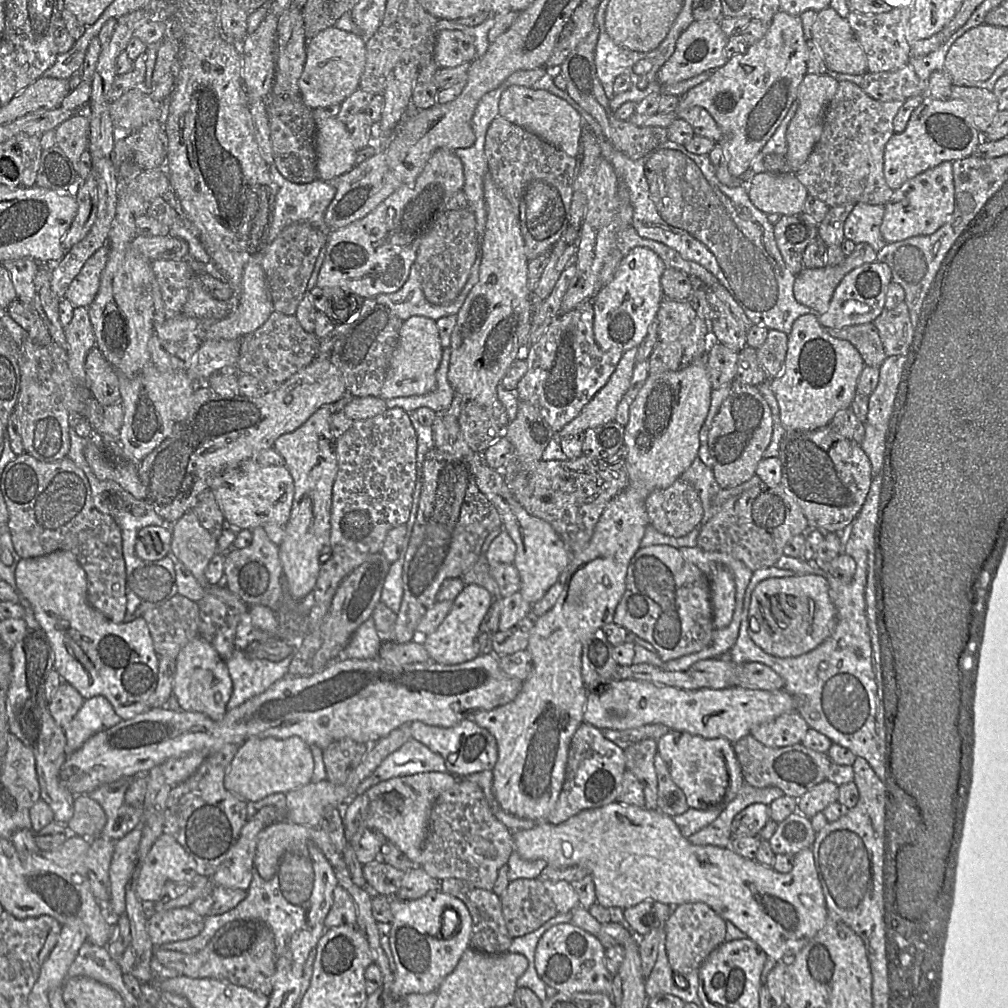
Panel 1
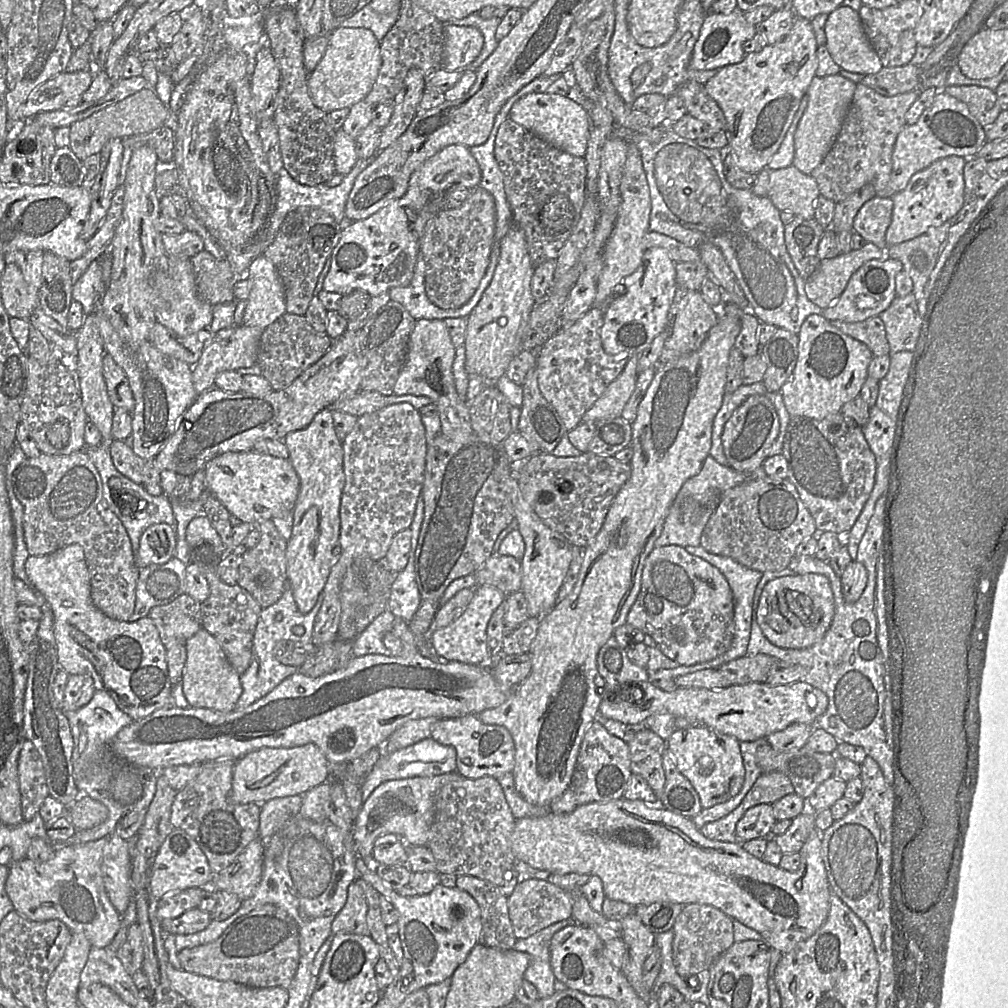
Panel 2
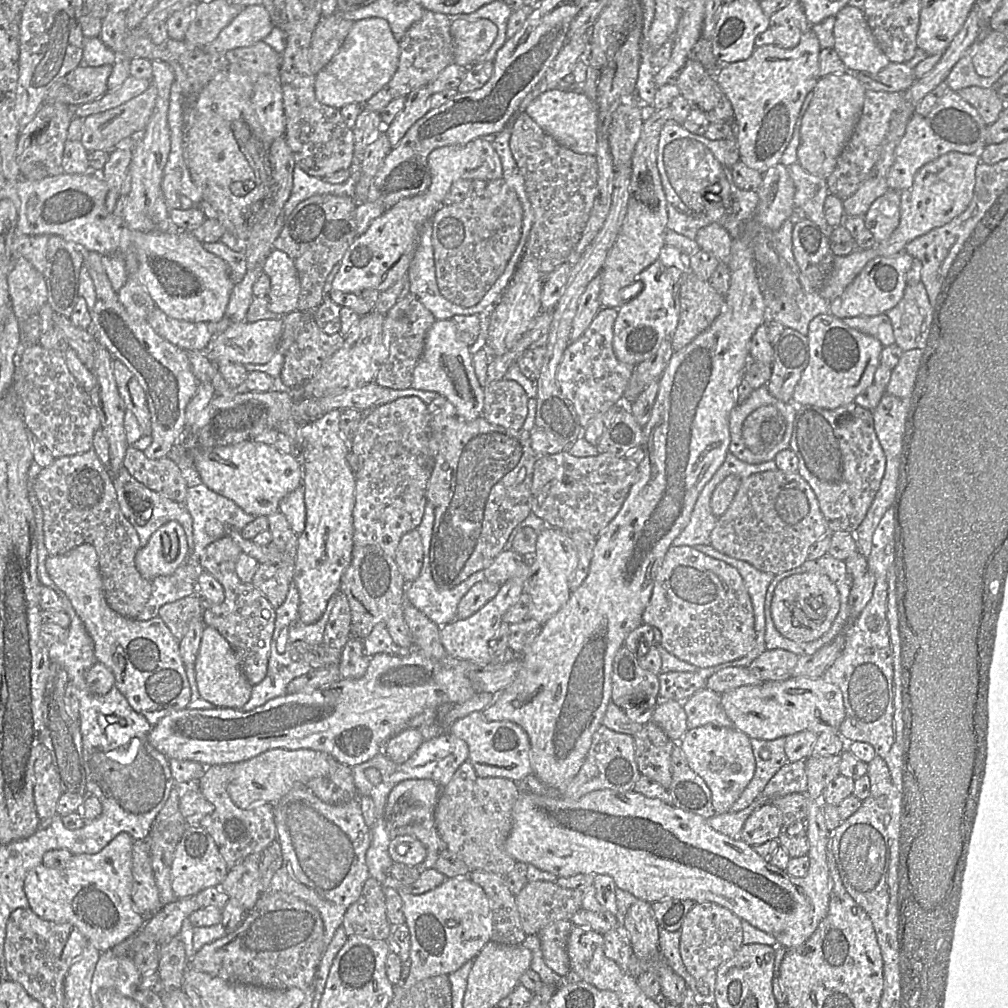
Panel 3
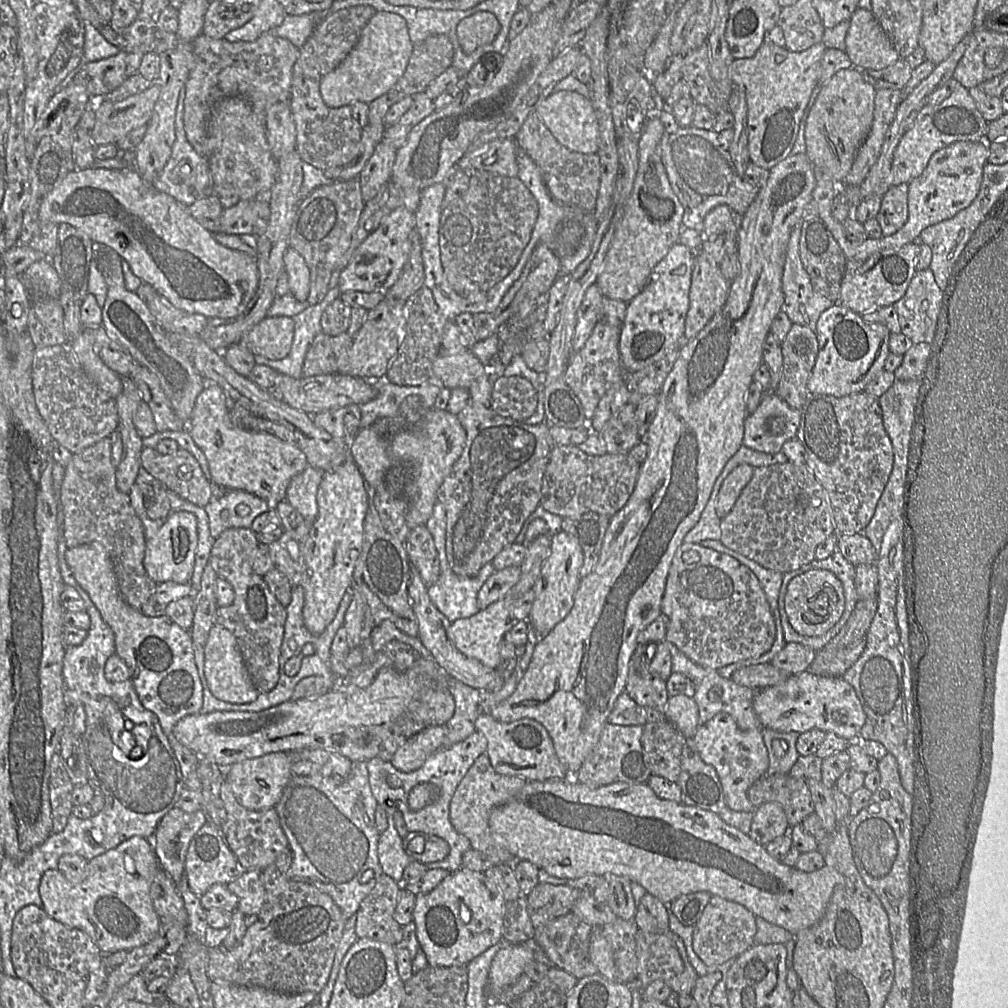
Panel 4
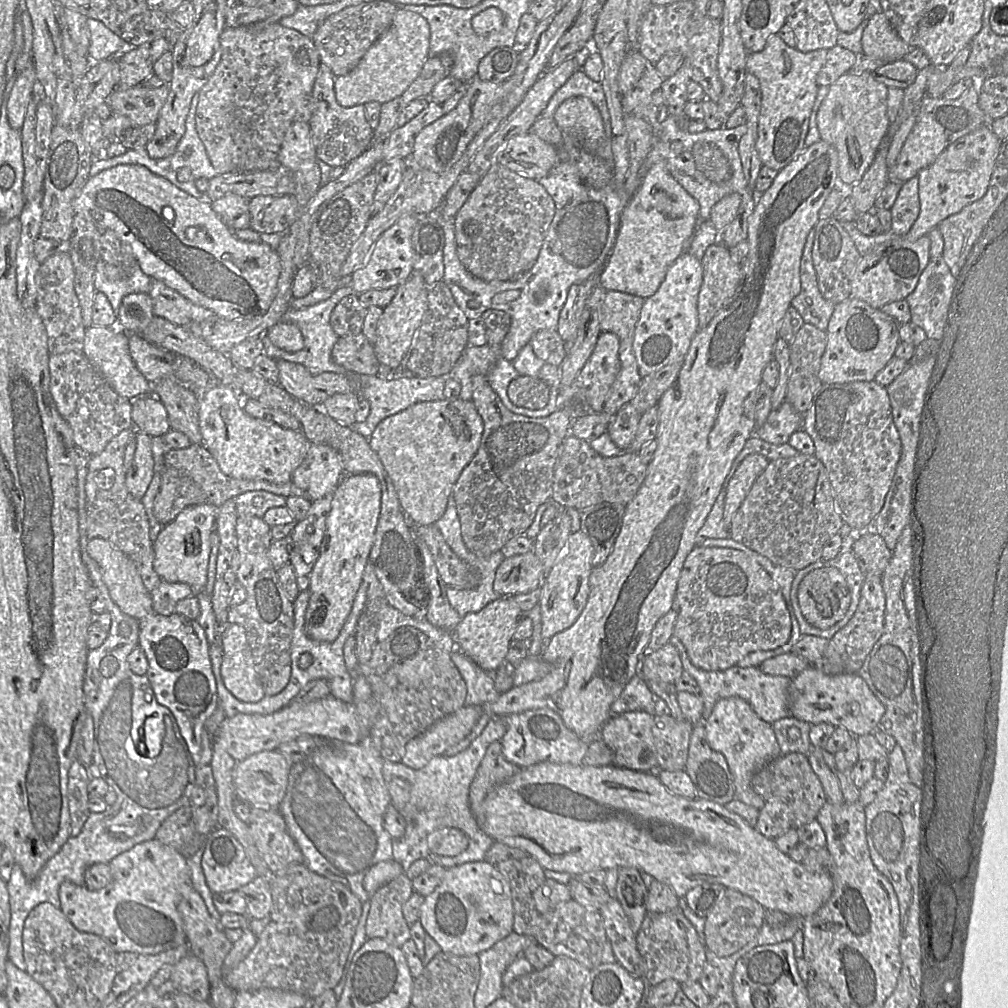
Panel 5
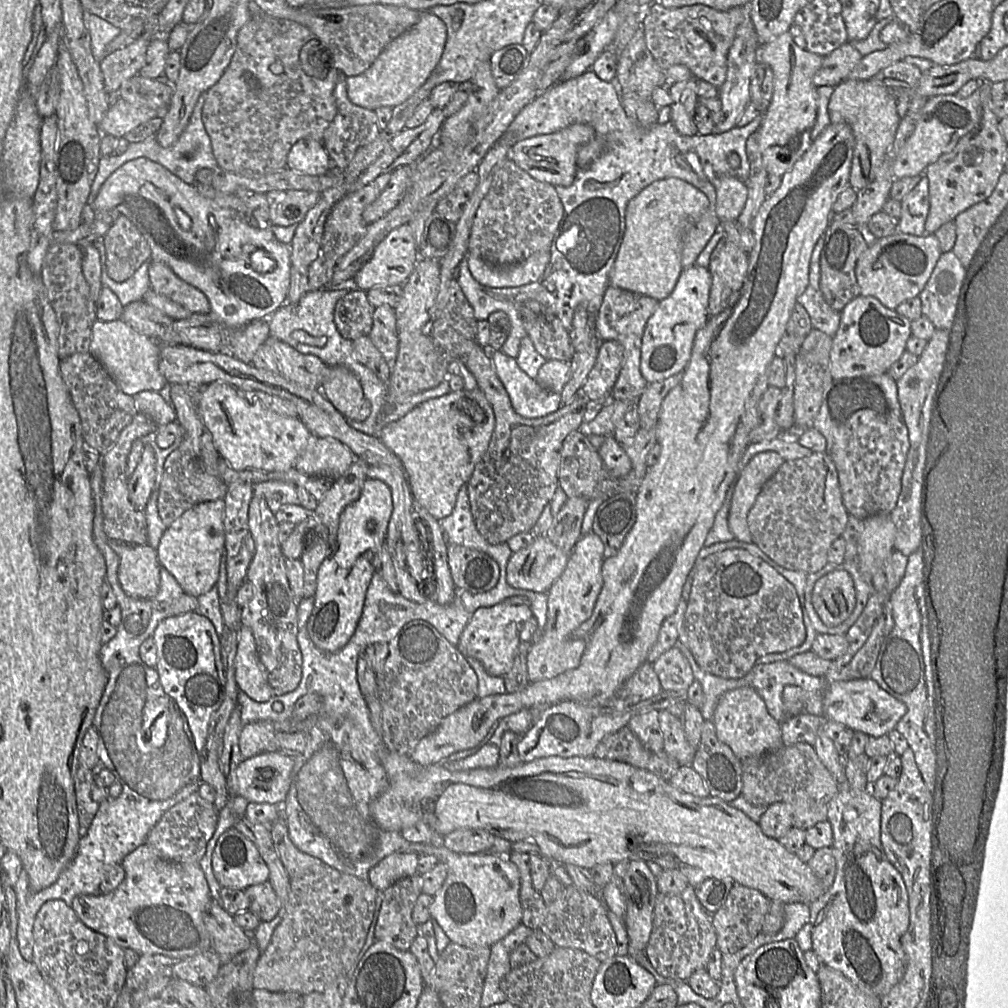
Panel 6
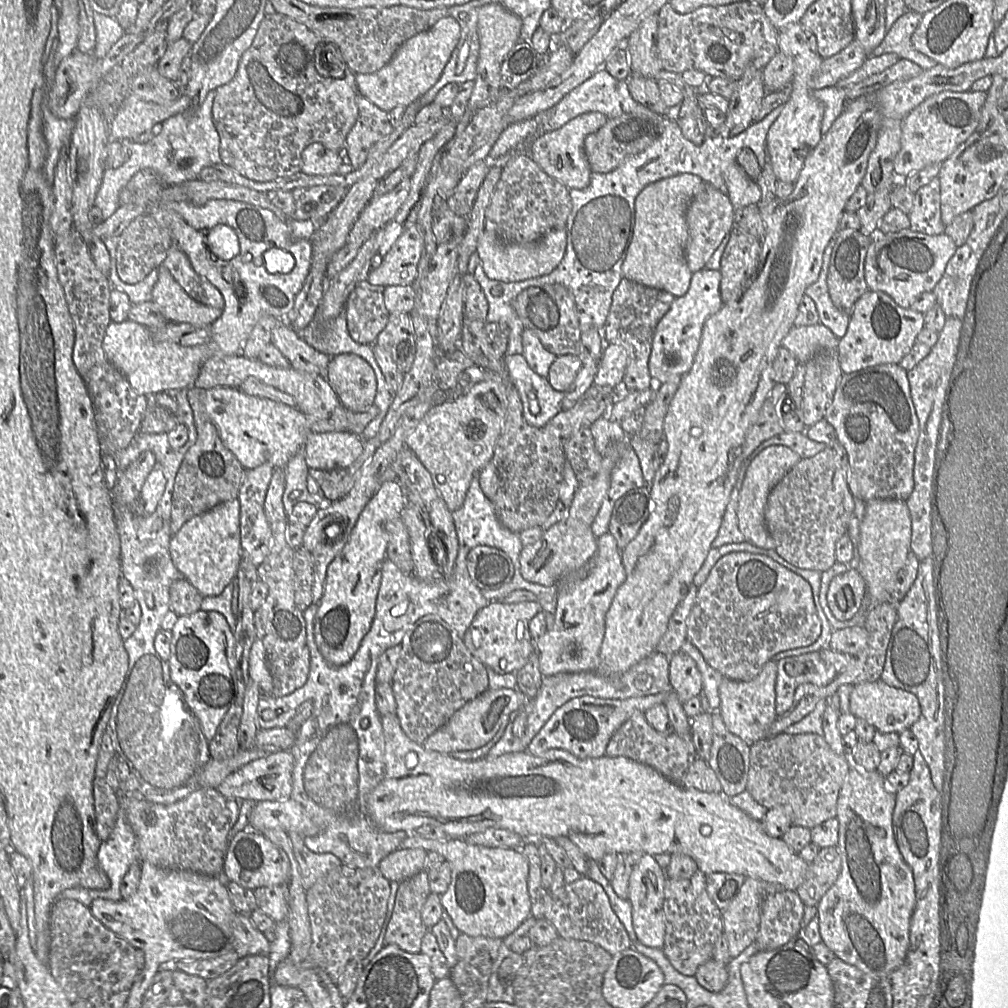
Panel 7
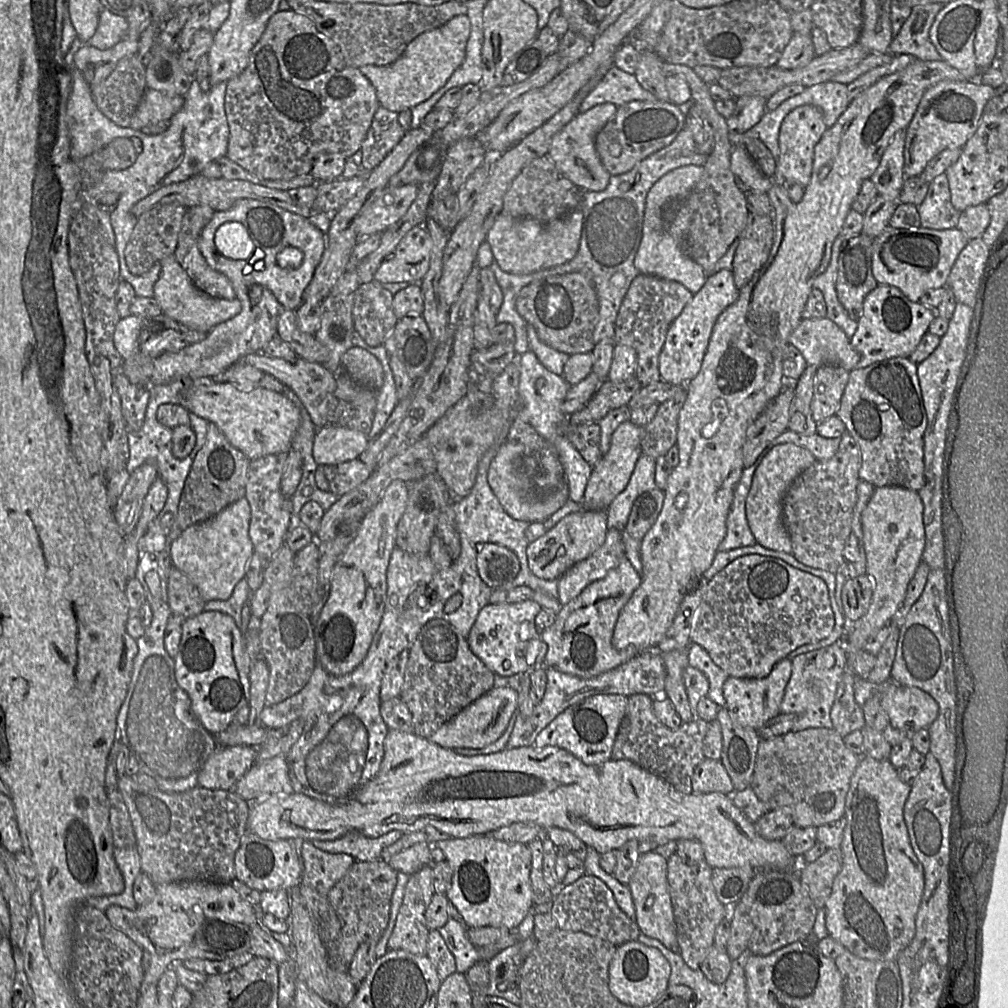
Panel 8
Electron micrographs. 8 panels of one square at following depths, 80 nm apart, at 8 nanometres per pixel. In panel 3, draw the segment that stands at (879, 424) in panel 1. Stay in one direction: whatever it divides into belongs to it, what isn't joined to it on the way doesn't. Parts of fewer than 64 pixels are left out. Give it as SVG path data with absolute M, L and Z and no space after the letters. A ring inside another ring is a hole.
M919 348L902 353L892 369L884 394L898 398L911 398L922 355L923 349Z

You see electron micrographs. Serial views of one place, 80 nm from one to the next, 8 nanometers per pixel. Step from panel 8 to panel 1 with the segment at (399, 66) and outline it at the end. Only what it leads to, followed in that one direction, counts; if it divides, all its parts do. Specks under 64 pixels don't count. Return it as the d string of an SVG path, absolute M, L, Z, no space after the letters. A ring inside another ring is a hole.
M331 26L307 41L306 60L298 86L304 103L314 109L341 104L360 87L366 62L366 41L359 34Z

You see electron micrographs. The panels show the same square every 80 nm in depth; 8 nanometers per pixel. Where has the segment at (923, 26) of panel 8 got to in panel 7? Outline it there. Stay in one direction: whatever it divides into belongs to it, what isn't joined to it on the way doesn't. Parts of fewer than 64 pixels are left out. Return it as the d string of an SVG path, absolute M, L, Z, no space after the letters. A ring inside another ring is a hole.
M906 10L906 12L893 24L881 44L870 56L893 53L901 59L907 59L917 64L923 71L931 69L937 63L917 51L912 42L912 36L919 26L922 15L920 13Z

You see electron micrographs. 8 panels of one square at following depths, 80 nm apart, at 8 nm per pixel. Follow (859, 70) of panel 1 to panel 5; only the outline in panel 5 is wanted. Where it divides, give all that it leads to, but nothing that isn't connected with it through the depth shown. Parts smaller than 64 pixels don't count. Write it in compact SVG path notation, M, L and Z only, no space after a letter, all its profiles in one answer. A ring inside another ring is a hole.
M883 13L866 19L861 37L862 55L892 63L903 57L911 47L905 43L890 25Z

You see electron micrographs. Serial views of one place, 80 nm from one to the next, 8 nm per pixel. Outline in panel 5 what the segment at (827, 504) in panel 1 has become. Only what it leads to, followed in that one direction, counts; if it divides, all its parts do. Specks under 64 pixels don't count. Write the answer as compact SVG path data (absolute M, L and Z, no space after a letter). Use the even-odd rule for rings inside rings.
M874 380L823 385L815 395L809 409L802 415L802 420L802 430L808 433L814 442L814 455L823 463L826 468L835 496L837 508L845 527L855 532L865 531L867 528L872 526L875 517L878 515L884 505L886 495L890 489L897 463L901 455L901 441L896 426L893 422L891 405L886 387L879 385Z

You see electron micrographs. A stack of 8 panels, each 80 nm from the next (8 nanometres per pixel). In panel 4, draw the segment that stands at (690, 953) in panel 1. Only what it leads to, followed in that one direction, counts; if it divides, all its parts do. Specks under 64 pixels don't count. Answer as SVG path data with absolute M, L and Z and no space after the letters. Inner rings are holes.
M712 896L699 921L694 925L693 952L707 967L720 965L738 957L754 943L757 932L756 918L749 909L739 903Z

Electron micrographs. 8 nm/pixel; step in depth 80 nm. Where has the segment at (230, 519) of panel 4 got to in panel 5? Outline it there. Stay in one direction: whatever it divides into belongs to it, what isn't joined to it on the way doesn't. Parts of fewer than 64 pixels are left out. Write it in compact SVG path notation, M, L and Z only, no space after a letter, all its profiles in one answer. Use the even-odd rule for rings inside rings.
M264 490L247 491L232 498L238 516L263 515L272 508L284 506L287 498Z

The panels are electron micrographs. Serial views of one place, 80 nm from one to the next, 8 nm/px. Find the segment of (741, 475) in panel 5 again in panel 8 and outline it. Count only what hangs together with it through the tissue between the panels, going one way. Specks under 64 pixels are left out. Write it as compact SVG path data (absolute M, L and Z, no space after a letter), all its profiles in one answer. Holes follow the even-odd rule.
M781 444L771 448L758 464L746 499L746 518L756 544L777 552L792 552L789 533L783 522L783 498L795 479L817 459L806 448Z

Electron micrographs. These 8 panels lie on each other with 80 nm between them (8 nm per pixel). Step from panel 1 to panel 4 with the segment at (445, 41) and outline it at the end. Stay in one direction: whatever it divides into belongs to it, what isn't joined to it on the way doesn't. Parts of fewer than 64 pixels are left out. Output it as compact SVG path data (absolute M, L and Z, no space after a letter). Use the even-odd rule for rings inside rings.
M481 11L462 19L457 25L456 33L461 49L470 54L478 47L490 44L500 29L500 22L493 13Z

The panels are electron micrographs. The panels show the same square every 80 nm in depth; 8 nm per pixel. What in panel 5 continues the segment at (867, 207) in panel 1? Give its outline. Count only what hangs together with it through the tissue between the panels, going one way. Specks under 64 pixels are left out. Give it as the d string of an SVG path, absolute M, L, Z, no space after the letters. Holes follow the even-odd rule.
M913 177L902 184L895 203L890 208L891 229L894 235L907 234L920 212L918 178Z

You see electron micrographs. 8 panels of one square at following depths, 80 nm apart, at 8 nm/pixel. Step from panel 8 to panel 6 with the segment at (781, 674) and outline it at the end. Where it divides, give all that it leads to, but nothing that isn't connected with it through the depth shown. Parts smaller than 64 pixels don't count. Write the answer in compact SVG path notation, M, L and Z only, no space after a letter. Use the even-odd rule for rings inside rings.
M740 687L725 692L718 700L712 722L717 738L728 745L741 762L783 745L780 723L769 714L764 700L752 687Z

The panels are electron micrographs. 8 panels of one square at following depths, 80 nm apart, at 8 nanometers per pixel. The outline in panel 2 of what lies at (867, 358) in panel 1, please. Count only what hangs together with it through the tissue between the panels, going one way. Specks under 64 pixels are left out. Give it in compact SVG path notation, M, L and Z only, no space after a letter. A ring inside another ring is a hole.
M875 316L861 322L831 321L844 334L861 342L871 351L873 357L889 355L885 326L880 317Z

